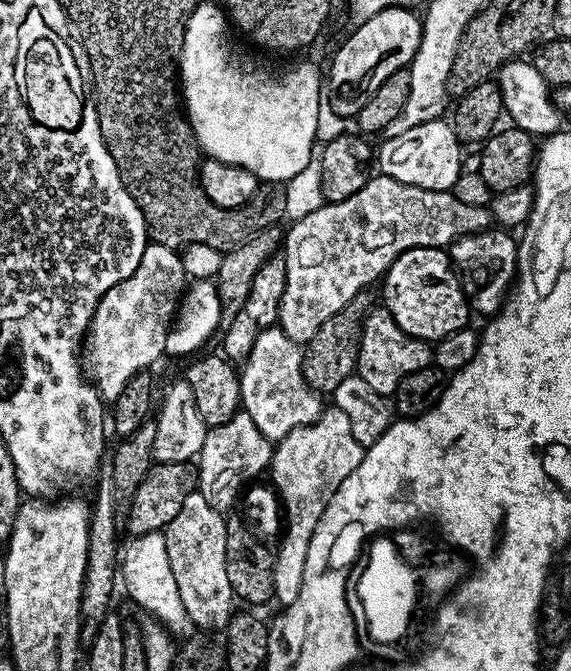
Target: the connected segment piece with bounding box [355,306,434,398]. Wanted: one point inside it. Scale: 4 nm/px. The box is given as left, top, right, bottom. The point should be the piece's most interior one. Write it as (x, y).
(386, 353)

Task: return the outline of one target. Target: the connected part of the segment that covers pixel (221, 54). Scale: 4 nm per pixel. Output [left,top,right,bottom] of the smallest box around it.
[178,2,322,182]

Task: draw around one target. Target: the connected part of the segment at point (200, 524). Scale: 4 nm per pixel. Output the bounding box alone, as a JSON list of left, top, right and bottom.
[163,490,234,630]

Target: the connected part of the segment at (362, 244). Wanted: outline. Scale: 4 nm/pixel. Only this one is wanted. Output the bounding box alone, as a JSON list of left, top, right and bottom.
[278,174,493,345]

